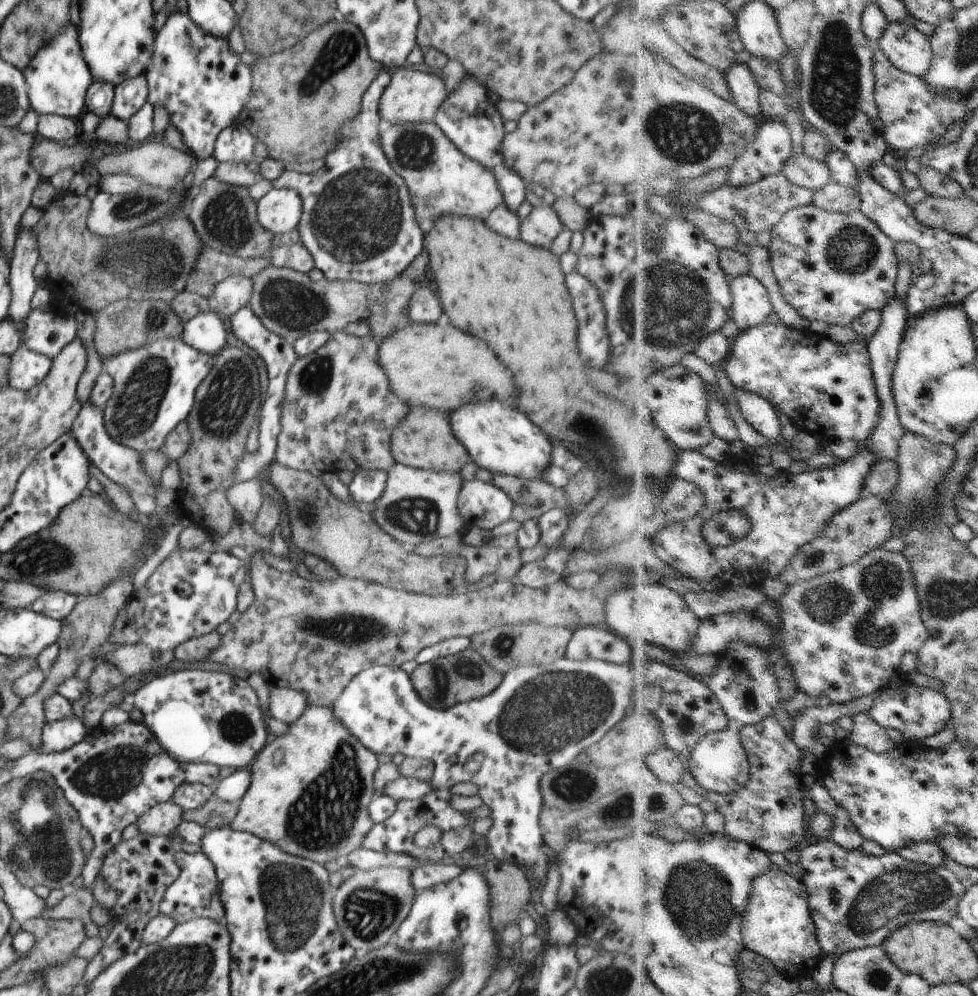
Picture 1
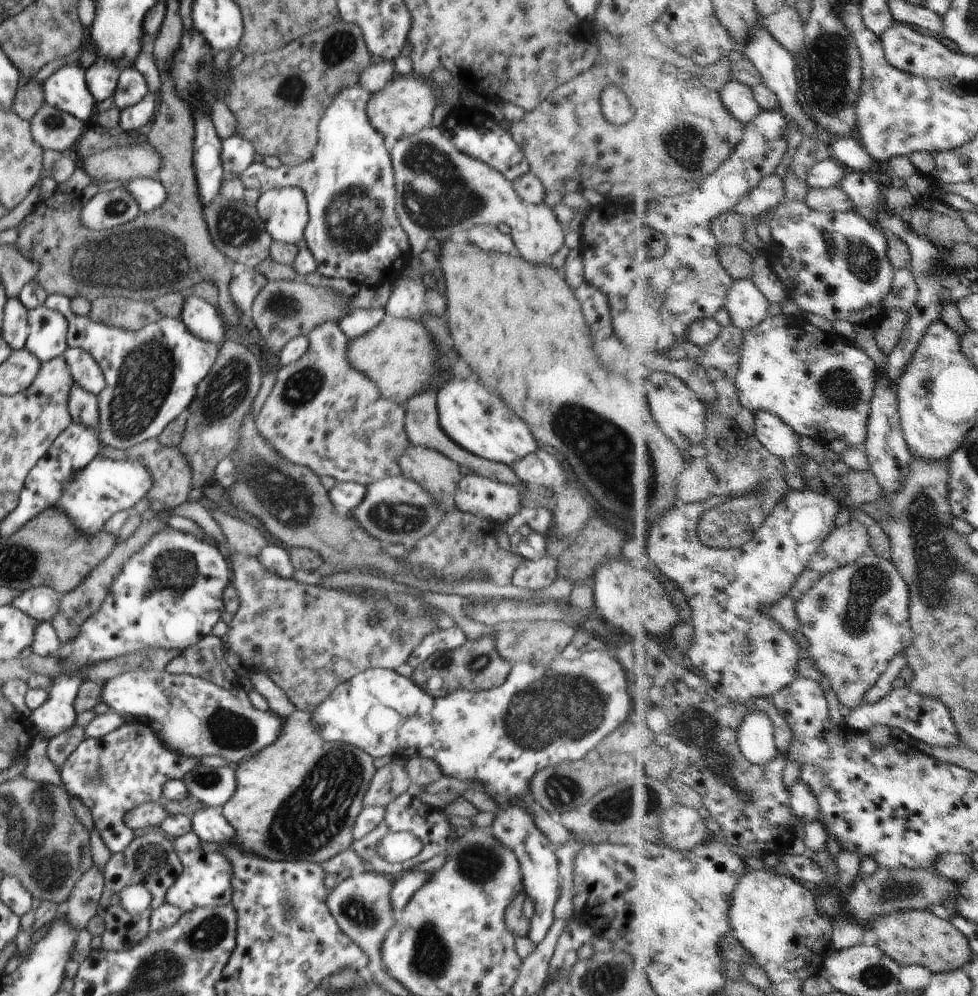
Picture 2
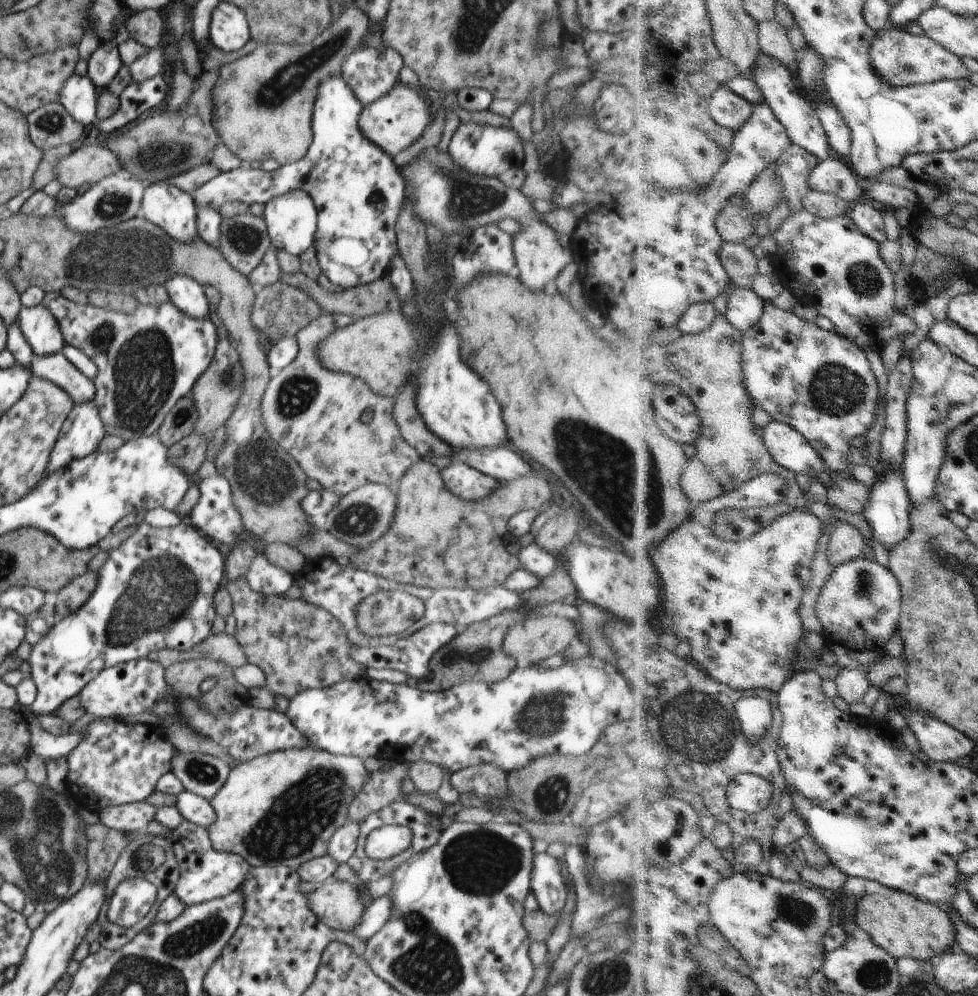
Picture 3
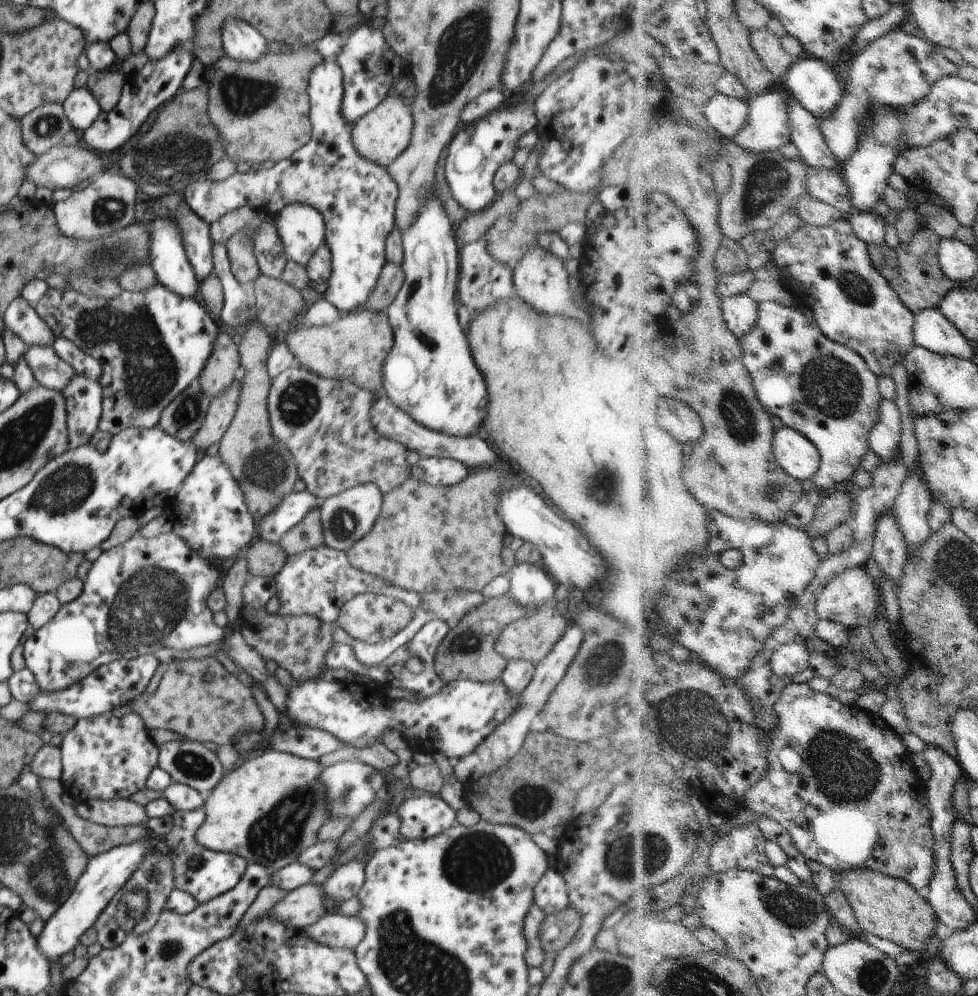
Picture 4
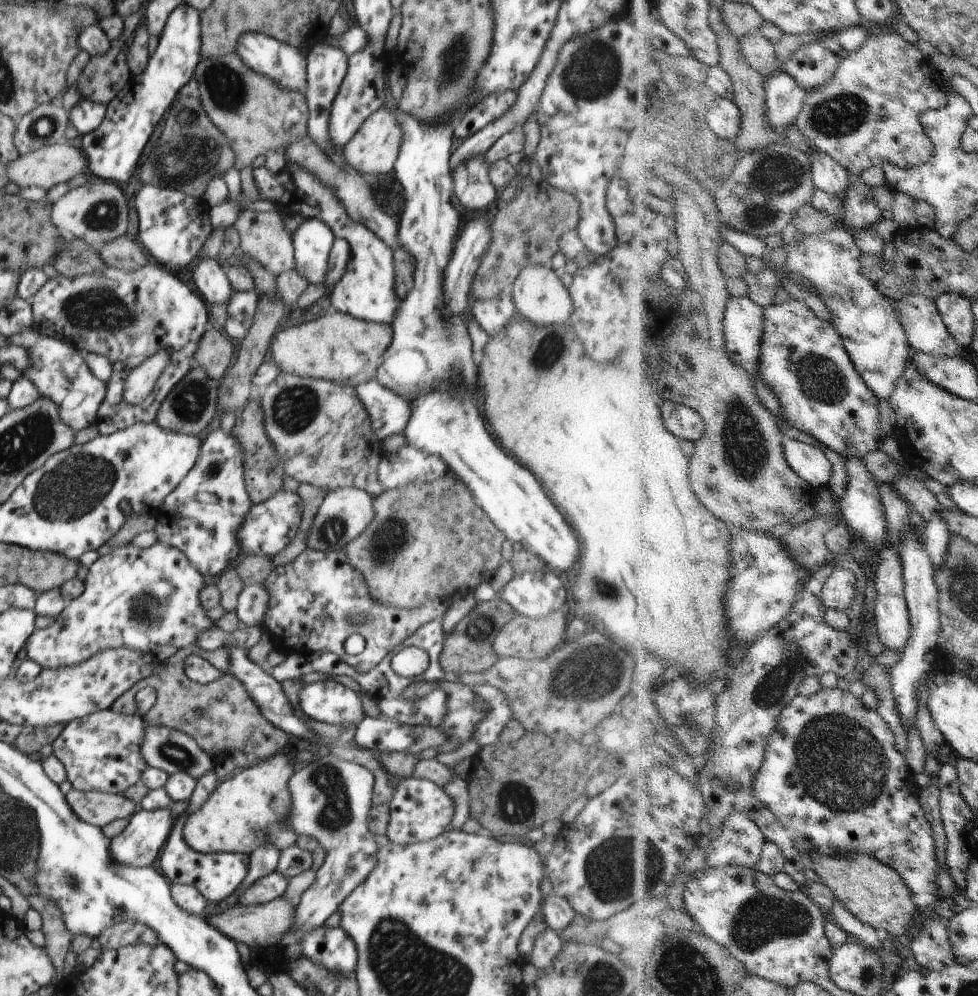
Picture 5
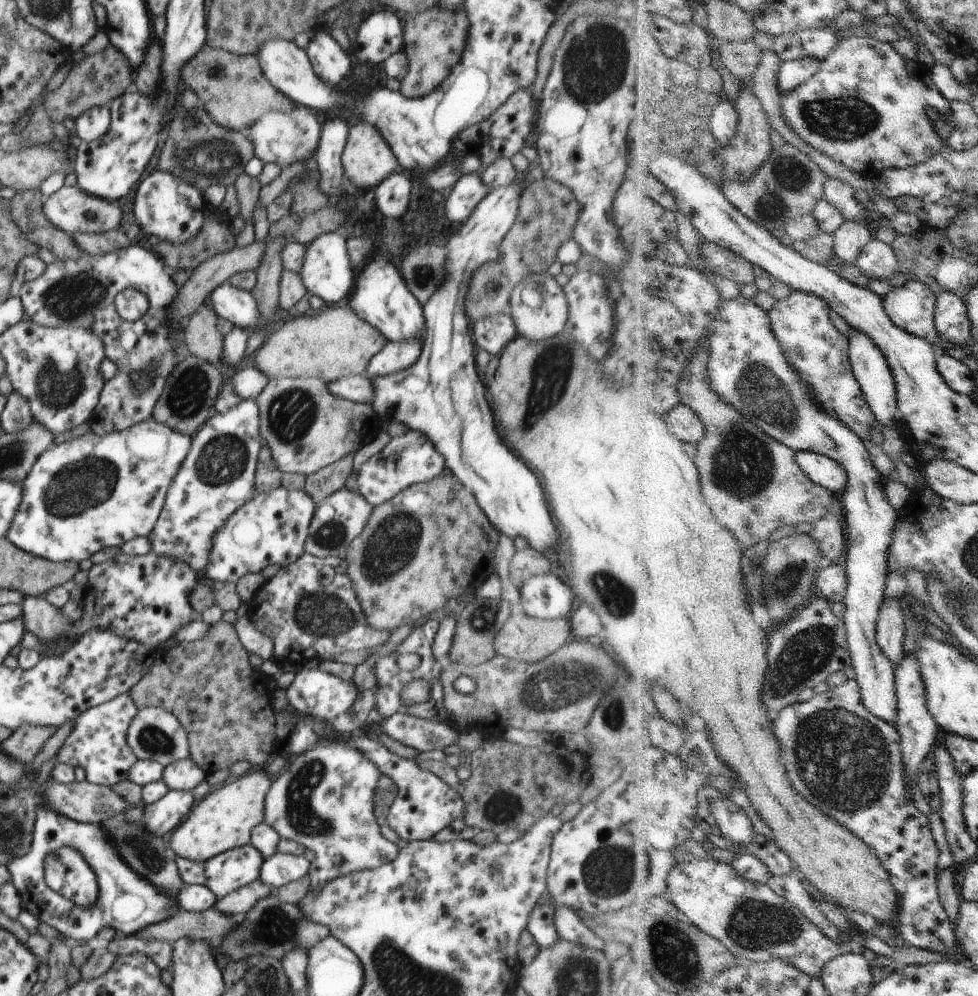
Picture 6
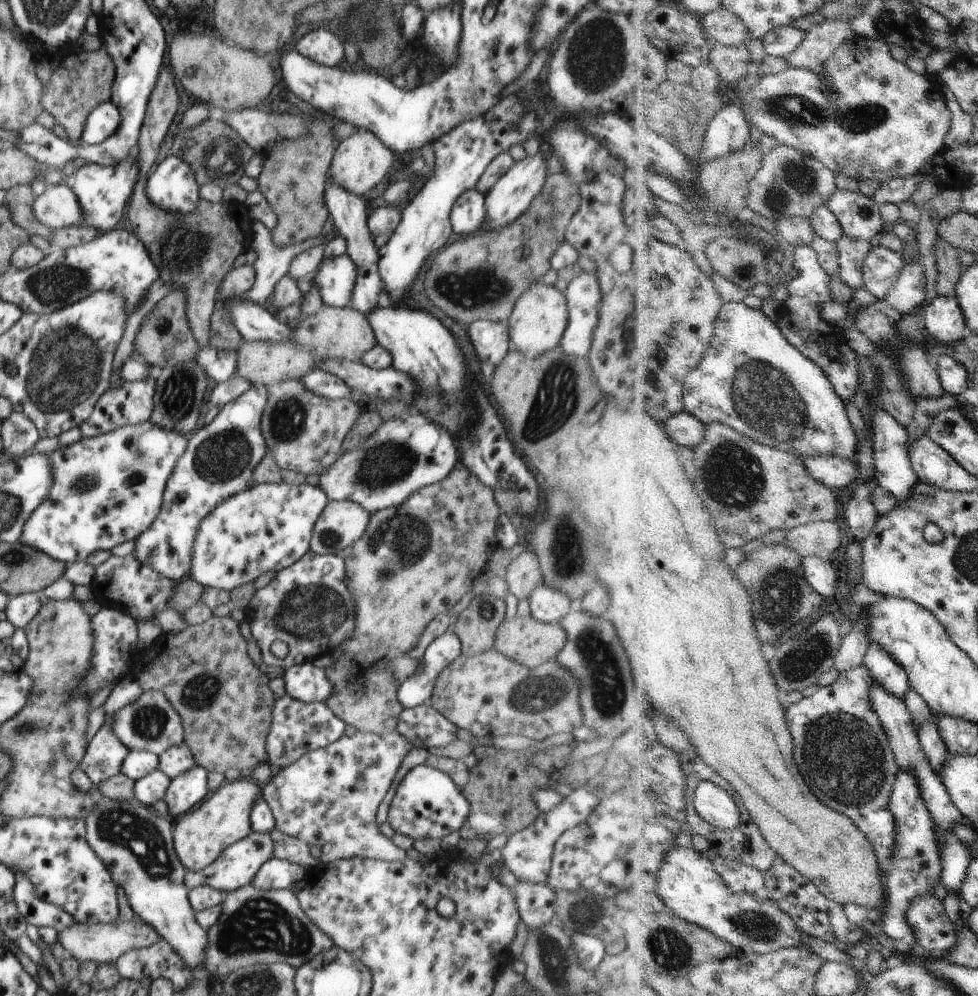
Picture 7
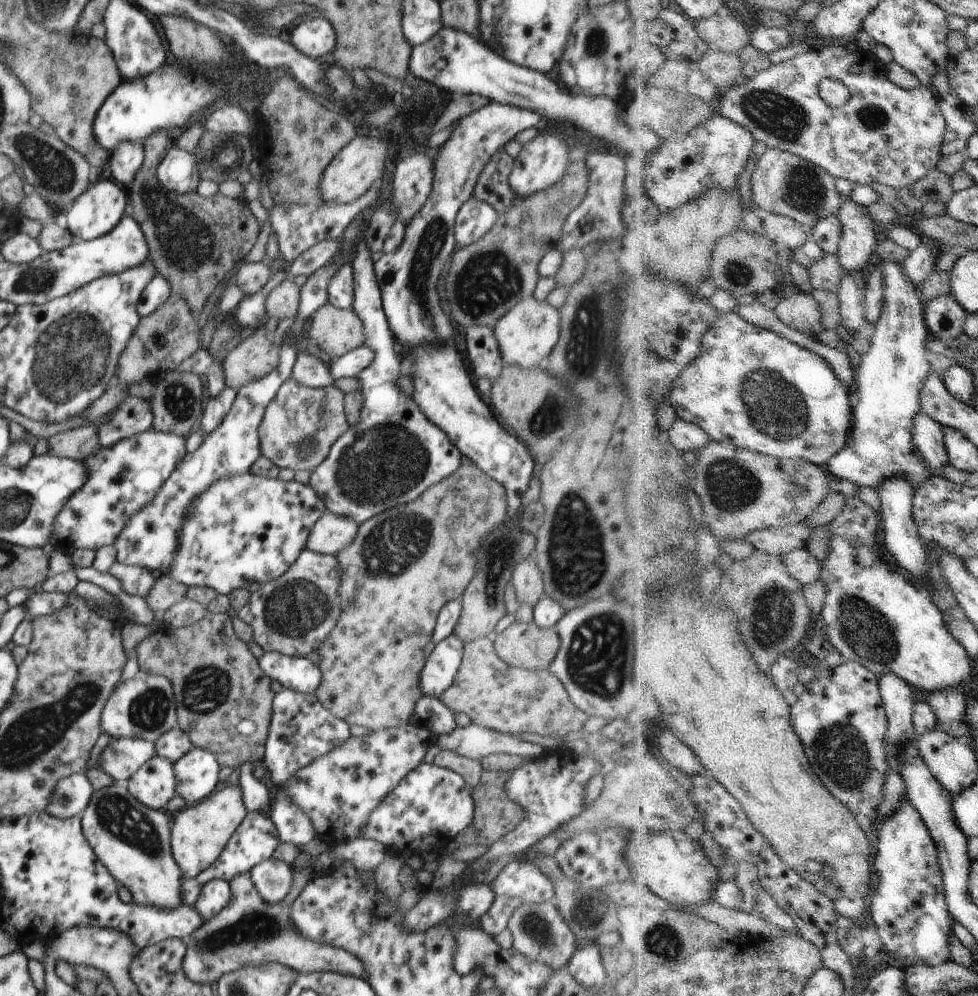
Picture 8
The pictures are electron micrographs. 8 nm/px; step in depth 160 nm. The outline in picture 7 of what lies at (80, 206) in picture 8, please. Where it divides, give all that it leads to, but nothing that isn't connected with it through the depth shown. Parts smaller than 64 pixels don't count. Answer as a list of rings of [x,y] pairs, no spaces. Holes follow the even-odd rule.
[[[136,151],[124,160],[110,166],[80,162],[71,178],[70,187],[77,196],[85,216],[85,220],[81,224],[92,225],[100,232],[114,229],[124,214],[126,204],[129,204],[138,177],[139,162]]]

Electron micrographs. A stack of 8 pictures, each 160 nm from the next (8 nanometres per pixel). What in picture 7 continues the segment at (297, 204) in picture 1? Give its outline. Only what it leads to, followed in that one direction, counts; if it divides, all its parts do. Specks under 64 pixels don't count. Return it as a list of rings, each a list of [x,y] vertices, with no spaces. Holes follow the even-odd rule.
[[[347,253],[324,257],[310,277],[319,288],[324,305],[347,307],[353,297],[357,277],[357,268]]]

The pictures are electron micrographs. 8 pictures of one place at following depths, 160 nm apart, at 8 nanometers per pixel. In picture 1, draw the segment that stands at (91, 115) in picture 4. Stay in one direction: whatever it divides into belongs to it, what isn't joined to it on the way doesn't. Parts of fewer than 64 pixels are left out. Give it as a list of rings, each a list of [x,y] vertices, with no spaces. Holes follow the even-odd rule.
[[[72,24],[64,26],[64,28],[52,38],[52,42],[47,43],[45,46],[42,46],[40,50],[32,53],[28,61],[30,62],[30,66],[26,66],[23,74],[28,84],[29,104],[34,109],[34,112],[36,112],[37,115],[61,115],[79,121],[86,112],[86,94],[93,79],[86,62],[84,62],[82,48],[80,48],[79,44],[79,33],[76,27]]]

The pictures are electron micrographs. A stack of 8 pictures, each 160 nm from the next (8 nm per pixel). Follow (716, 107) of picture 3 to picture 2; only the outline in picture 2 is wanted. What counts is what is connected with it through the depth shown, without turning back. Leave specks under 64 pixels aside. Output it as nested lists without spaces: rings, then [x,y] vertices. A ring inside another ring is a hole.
[[[730,80],[720,92],[729,112],[747,126],[763,112],[763,107],[750,86]]]

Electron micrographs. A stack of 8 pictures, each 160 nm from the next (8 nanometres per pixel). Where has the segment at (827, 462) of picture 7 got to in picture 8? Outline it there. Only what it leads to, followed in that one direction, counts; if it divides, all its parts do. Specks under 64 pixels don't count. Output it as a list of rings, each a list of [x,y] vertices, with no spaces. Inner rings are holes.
[[[884,261],[886,275],[886,304],[883,315],[876,326],[872,339],[872,350],[863,358],[858,377],[855,397],[855,428],[849,445],[834,456],[828,465],[821,467],[833,479],[852,481],[854,484],[880,488],[885,480],[904,473],[915,484],[917,490],[933,475],[931,468],[924,462],[919,446],[916,446],[914,425],[917,415],[923,412],[922,393],[930,378],[927,340],[929,326],[926,322],[926,306],[922,305],[922,293],[906,276],[903,265]]]

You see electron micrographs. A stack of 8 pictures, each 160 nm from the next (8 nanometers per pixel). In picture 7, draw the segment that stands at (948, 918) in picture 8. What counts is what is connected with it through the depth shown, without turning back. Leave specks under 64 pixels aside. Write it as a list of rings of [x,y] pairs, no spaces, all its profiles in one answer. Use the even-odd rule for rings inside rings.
[[[902,769],[894,789],[892,810],[899,822],[899,853],[898,868],[888,875],[888,902],[884,912],[884,931],[895,940],[904,940],[910,945],[910,950],[918,948],[913,928],[908,923],[907,914],[914,899],[928,893],[934,893],[936,884],[943,876],[943,858],[934,834],[935,818],[925,799],[925,792],[918,775],[910,769]]]

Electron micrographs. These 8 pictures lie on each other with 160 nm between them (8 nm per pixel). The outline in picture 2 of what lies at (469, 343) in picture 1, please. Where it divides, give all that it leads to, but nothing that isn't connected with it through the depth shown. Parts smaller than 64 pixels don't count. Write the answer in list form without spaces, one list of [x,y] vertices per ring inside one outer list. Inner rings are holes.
[[[387,316],[364,336],[348,340],[346,356],[350,366],[363,372],[364,376],[368,376],[378,386],[383,400],[389,399],[398,405],[404,405],[412,396],[428,390],[430,386],[440,389],[454,376],[452,368],[442,370],[438,360],[438,344],[432,340],[424,324],[410,318]]]

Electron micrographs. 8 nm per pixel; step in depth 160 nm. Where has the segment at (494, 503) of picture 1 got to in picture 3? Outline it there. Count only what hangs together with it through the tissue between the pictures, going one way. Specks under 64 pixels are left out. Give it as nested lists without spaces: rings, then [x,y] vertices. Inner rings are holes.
[[[453,460],[449,466],[440,470],[440,476],[447,490],[466,501],[482,500],[498,486],[498,479],[478,472],[460,460]]]

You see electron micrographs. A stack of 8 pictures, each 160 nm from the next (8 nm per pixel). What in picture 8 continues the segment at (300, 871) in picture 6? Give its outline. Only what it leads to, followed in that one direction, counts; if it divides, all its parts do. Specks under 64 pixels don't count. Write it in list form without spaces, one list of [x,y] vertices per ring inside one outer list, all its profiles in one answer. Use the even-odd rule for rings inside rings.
[[[270,858],[258,863],[249,875],[258,894],[267,904],[284,900],[292,886],[292,866],[278,859]]]

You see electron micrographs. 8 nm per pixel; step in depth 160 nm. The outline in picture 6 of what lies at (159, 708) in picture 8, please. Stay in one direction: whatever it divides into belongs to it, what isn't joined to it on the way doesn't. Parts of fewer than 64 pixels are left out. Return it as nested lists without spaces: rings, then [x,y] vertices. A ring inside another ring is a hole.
[[[162,707],[137,709],[136,716],[128,727],[126,738],[130,748],[140,760],[156,761],[163,767],[184,759],[192,760],[185,728],[170,711]]]

